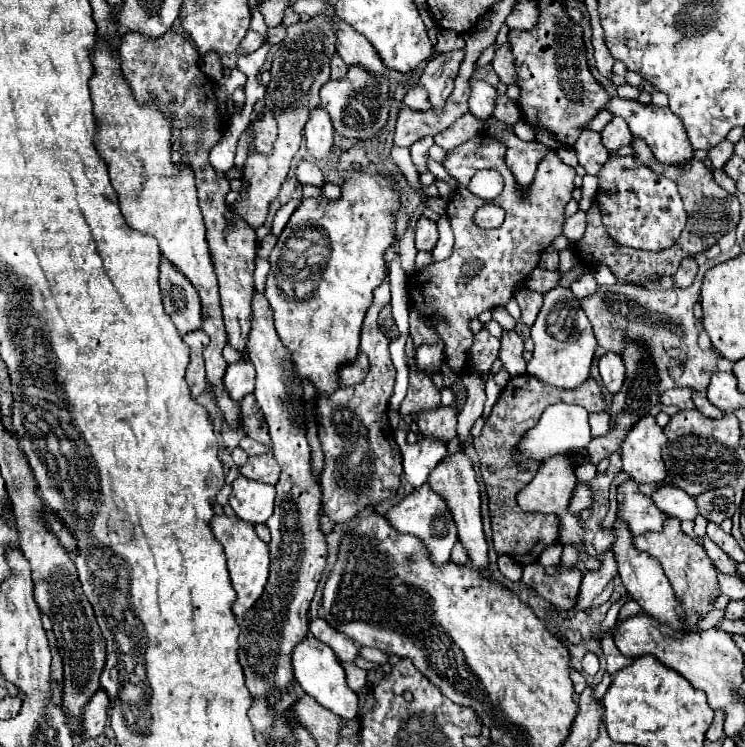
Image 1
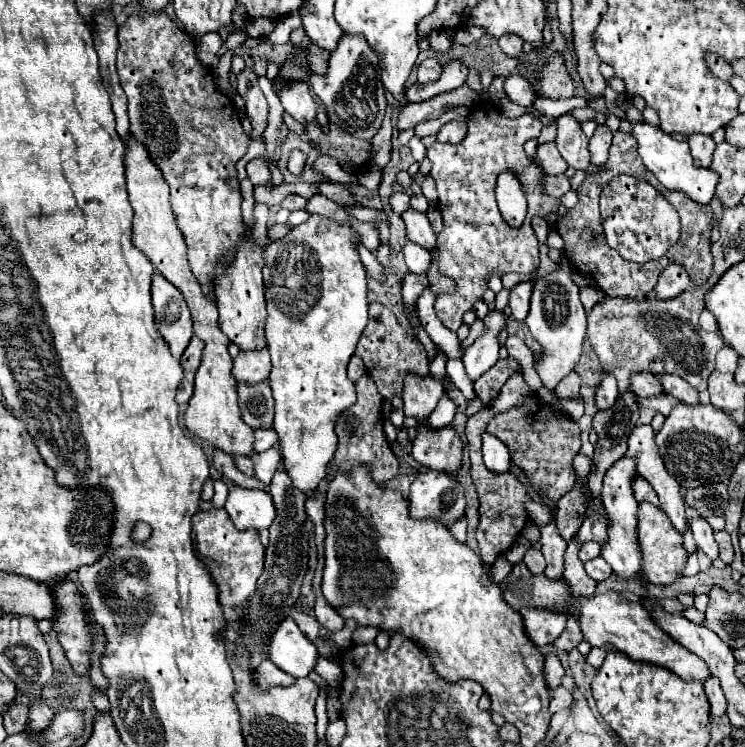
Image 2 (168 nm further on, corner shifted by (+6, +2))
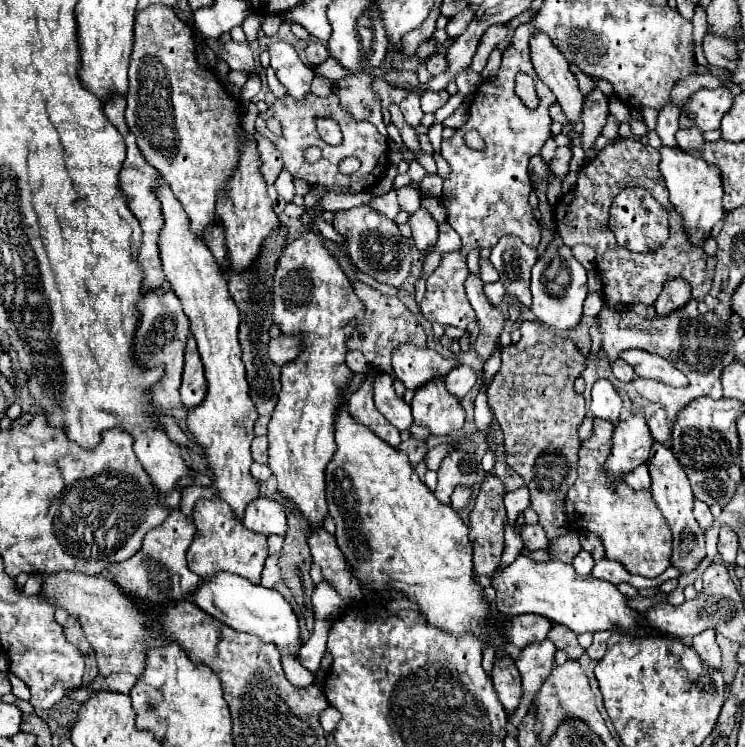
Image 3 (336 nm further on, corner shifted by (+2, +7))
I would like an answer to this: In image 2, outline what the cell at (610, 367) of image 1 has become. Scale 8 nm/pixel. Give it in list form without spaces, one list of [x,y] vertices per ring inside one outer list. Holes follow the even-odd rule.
[[[603,375],[601,383],[597,385],[597,391],[595,391],[595,405],[599,411],[605,411],[605,409],[611,409],[617,401],[617,383],[615,383],[615,377],[613,375]]]

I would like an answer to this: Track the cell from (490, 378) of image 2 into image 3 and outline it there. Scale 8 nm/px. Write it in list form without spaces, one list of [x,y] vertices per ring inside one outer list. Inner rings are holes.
[[[539,322],[521,324],[521,340],[507,348],[501,348],[501,368],[487,388],[487,402],[499,422],[505,438],[505,460],[525,480],[531,492],[531,508],[539,516],[549,542],[567,532],[565,520],[565,496],[577,480],[577,450],[581,446],[577,430],[585,420],[585,400],[575,394],[573,382],[585,368],[585,358],[569,338],[549,334]]]

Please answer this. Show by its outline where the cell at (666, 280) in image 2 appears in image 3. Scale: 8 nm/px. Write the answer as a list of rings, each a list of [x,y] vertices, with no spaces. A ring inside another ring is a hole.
[[[673,278],[671,282],[667,282],[667,286],[663,286],[655,302],[655,310],[657,314],[669,314],[685,306],[689,298],[691,298],[691,288],[687,286],[687,282],[683,282],[683,278]]]

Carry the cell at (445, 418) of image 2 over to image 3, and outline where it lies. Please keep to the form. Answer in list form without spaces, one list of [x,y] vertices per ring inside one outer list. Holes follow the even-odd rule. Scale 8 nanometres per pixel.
[[[459,366],[459,368],[453,368],[449,374],[445,374],[445,386],[449,394],[453,394],[459,400],[469,394],[475,382],[477,382],[477,376],[469,366]]]

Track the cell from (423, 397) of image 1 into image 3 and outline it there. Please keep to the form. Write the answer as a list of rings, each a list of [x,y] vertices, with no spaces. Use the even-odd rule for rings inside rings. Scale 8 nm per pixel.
[[[353,282],[353,286],[355,286],[355,294],[361,298],[367,312],[363,322],[355,328],[351,340],[347,342],[347,348],[361,350],[369,362],[369,368],[375,370],[377,374],[391,374],[393,372],[391,350],[395,350],[395,346],[401,346],[401,344],[415,344],[425,348],[425,332],[419,326],[413,312],[407,310],[397,296],[381,294],[363,282]]]

